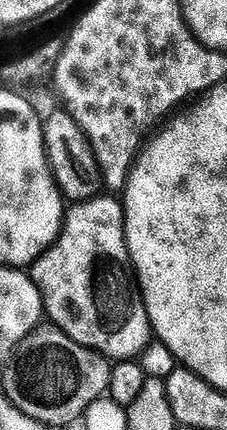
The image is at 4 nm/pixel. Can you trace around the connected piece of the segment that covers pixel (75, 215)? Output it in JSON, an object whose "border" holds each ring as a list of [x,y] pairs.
{"border":[[[97,195],[91,197],[88,201],[73,204],[71,208],[65,212],[64,225],[60,229],[60,236],[57,237],[56,242],[52,244],[45,253],[32,262],[30,266],[30,276],[44,300],[44,312],[47,320],[51,322],[55,328],[61,329],[70,339],[74,339],[74,343],[78,343],[87,349],[92,349],[95,353],[101,353],[104,357],[119,363],[139,358],[141,356],[139,353],[142,352],[151,341],[154,341],[154,334],[152,332],[152,324],[148,318],[148,312],[144,306],[144,297],[140,293],[140,282],[136,280],[136,270],[132,268],[132,256],[128,253],[128,244],[126,243],[126,235],[124,234],[124,206],[117,198],[115,201],[112,197],[115,196]]]}

